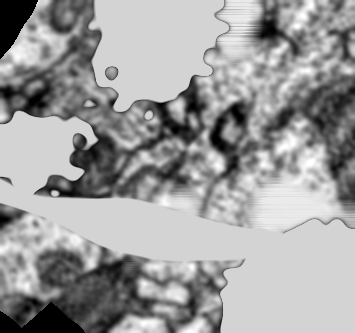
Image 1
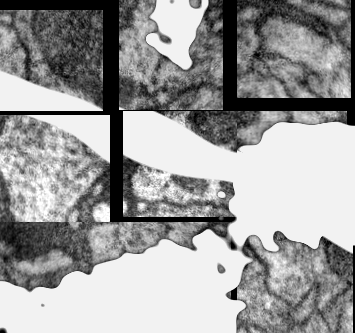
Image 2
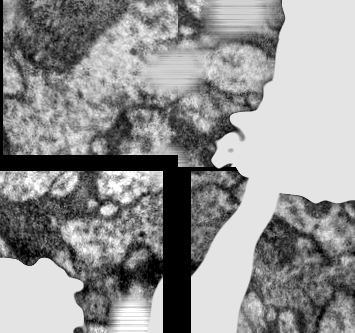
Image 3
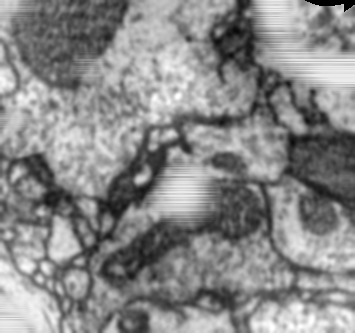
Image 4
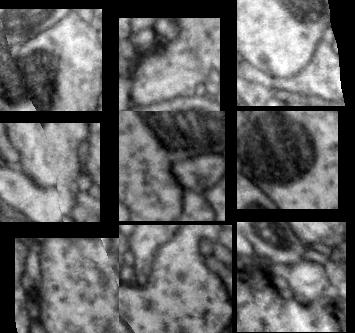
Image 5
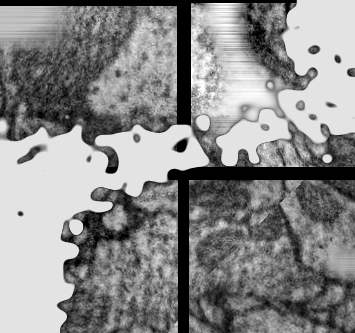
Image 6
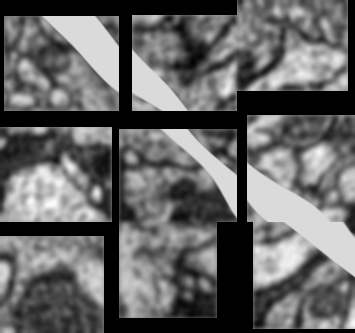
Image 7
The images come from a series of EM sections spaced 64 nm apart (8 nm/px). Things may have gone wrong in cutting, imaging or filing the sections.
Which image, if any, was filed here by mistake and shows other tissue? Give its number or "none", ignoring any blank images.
5

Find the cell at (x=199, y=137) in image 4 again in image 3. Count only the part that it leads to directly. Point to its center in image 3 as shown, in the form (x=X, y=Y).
(x=202, y=134)

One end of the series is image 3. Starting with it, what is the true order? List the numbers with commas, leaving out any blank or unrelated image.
3, 7, 2, 6, 1, 4

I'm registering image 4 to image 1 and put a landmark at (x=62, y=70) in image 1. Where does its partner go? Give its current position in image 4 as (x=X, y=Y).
(x=184, y=298)

